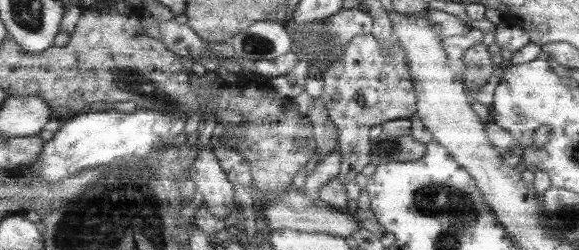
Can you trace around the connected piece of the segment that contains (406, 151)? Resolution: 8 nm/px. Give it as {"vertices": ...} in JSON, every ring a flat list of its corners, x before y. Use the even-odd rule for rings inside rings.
{"vertices":[[382,133,378,136,379,146,377,150,371,144,373,156,371,159,373,164,381,164,381,162,394,161,412,161,421,158,425,154,426,145,417,142,410,134,407,136,389,136]]}

